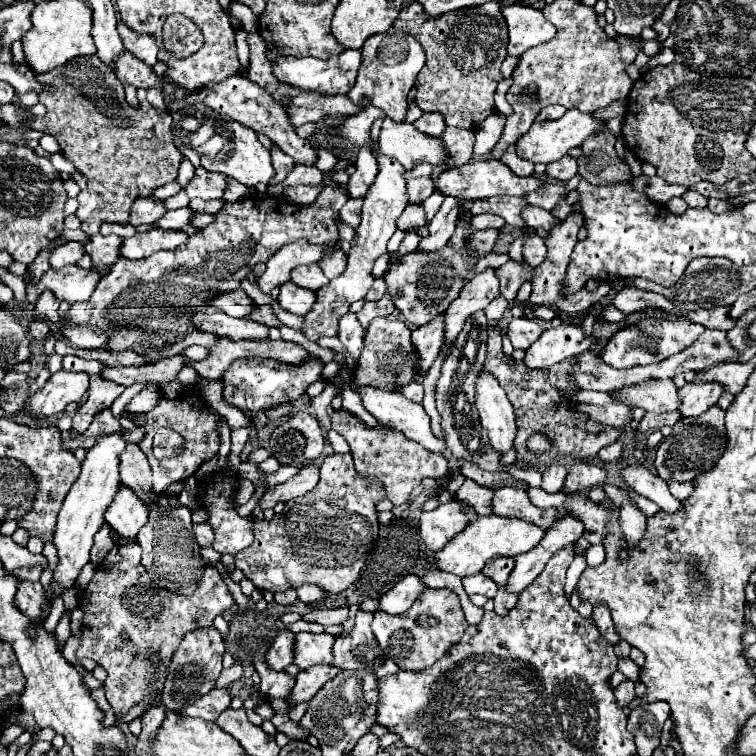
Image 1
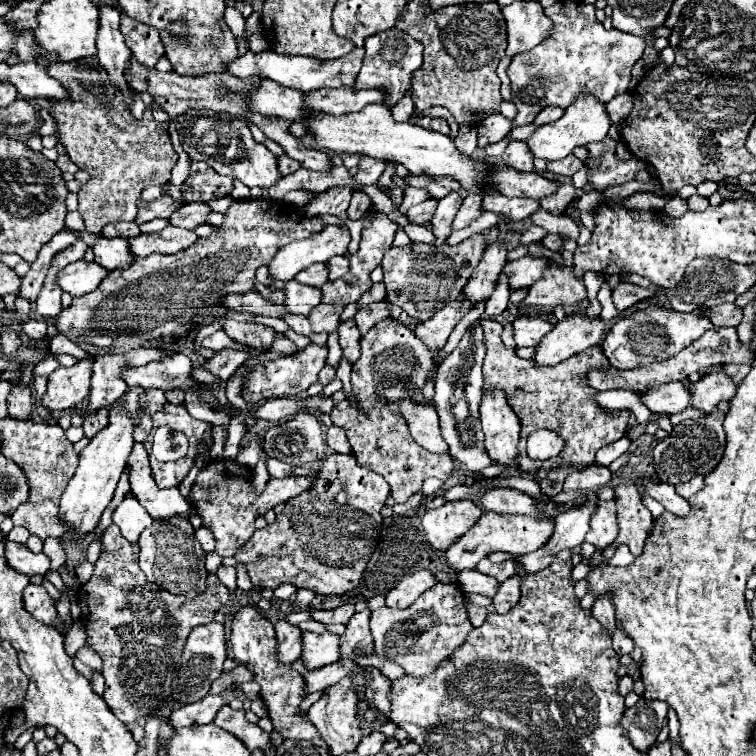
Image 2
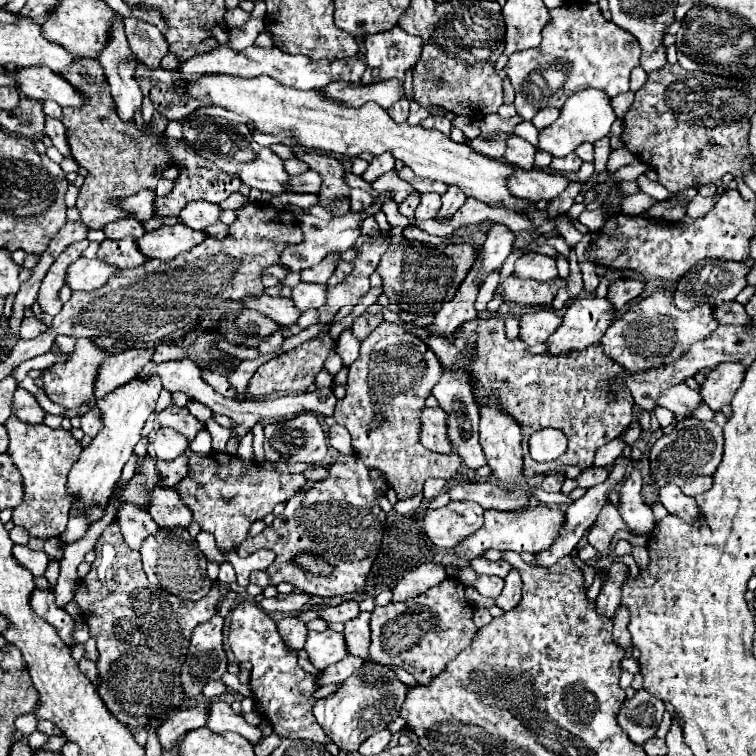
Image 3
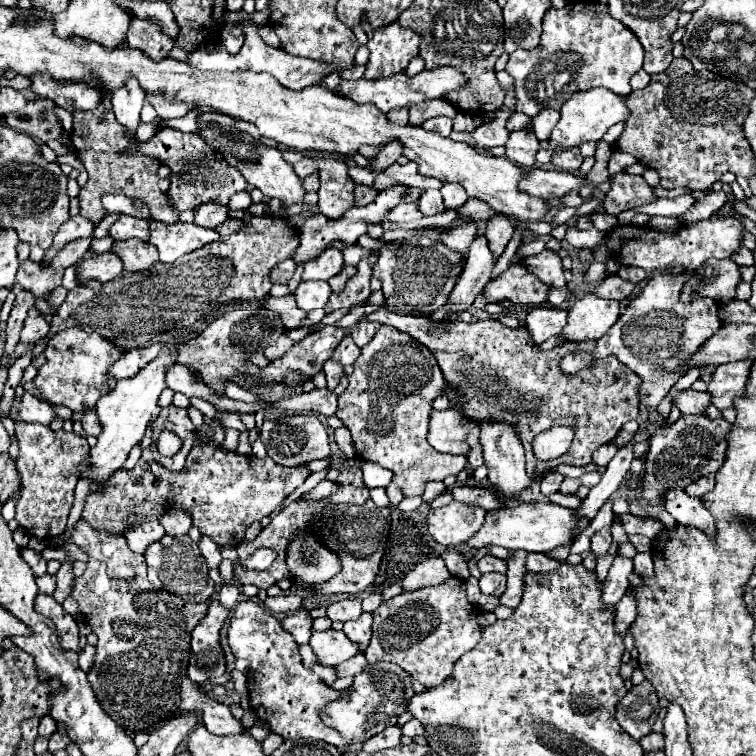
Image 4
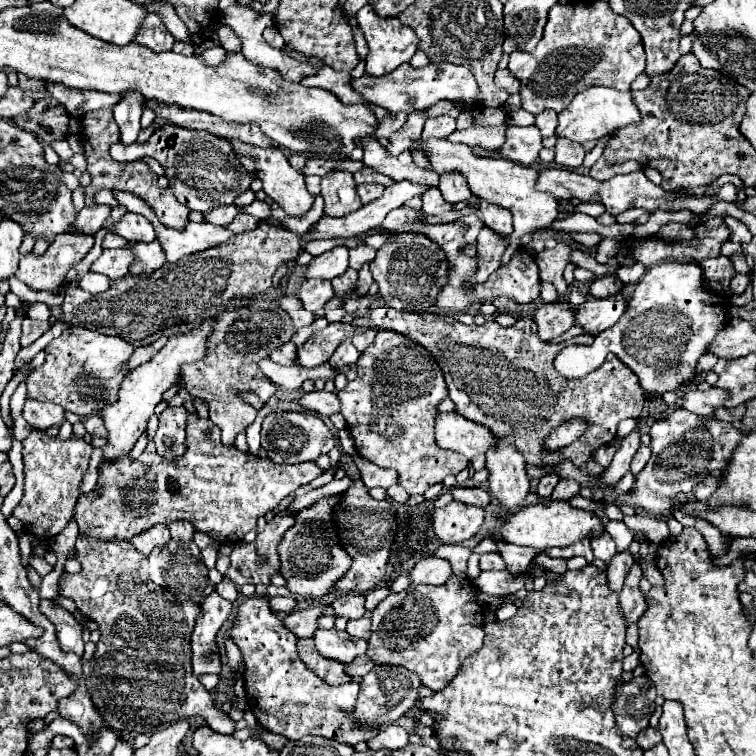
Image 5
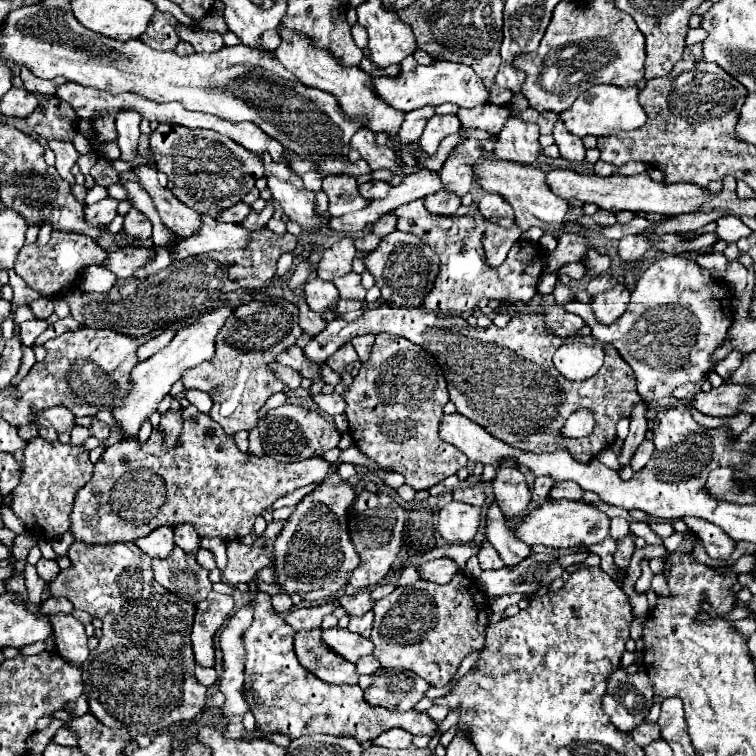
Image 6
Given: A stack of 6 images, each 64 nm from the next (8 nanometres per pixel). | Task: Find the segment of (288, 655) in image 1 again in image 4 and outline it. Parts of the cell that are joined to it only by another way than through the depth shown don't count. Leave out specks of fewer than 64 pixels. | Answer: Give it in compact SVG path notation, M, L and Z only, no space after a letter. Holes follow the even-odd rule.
M300 608L292 614L288 614L282 620L282 626L294 636L294 640L298 644L306 644L310 640L310 634L312 634L312 622L314 622L314 618L310 616L310 610Z

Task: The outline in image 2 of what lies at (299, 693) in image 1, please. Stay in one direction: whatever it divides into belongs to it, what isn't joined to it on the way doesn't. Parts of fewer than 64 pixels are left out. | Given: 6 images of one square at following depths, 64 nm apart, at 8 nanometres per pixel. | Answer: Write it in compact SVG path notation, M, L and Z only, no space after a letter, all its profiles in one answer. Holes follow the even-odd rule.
M338 660L330 666L306 672L304 682L308 682L308 692L316 692L316 690L328 688L330 684L336 684L336 680L348 676L354 668L356 668L356 664L352 660Z

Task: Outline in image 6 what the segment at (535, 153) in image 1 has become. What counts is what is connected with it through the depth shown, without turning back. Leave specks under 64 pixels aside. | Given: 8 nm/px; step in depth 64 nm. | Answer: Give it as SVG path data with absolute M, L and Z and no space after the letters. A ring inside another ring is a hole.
M612 84L592 86L582 96L578 96L576 102L560 114L560 118L564 120L566 128L576 136L586 136L586 134L608 136L622 130L636 130L648 120L646 110L638 102L638 94L640 94L640 88L636 86L630 86L630 88L618 88Z

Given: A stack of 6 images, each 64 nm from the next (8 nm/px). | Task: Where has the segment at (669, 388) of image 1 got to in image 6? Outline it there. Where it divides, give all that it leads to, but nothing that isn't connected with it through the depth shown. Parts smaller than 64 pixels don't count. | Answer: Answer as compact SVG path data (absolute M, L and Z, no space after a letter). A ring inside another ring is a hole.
M724 382L710 392L698 392L694 396L694 406L698 412L708 416L734 416L742 402L748 400L752 392L750 384L728 384Z

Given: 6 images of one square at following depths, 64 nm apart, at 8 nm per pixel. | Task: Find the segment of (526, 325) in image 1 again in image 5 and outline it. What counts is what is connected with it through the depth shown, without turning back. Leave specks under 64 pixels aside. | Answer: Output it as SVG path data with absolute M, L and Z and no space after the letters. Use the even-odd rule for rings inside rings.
M560 302L542 304L532 318L536 318L540 338L544 338L544 340L558 338L576 324L574 314Z

